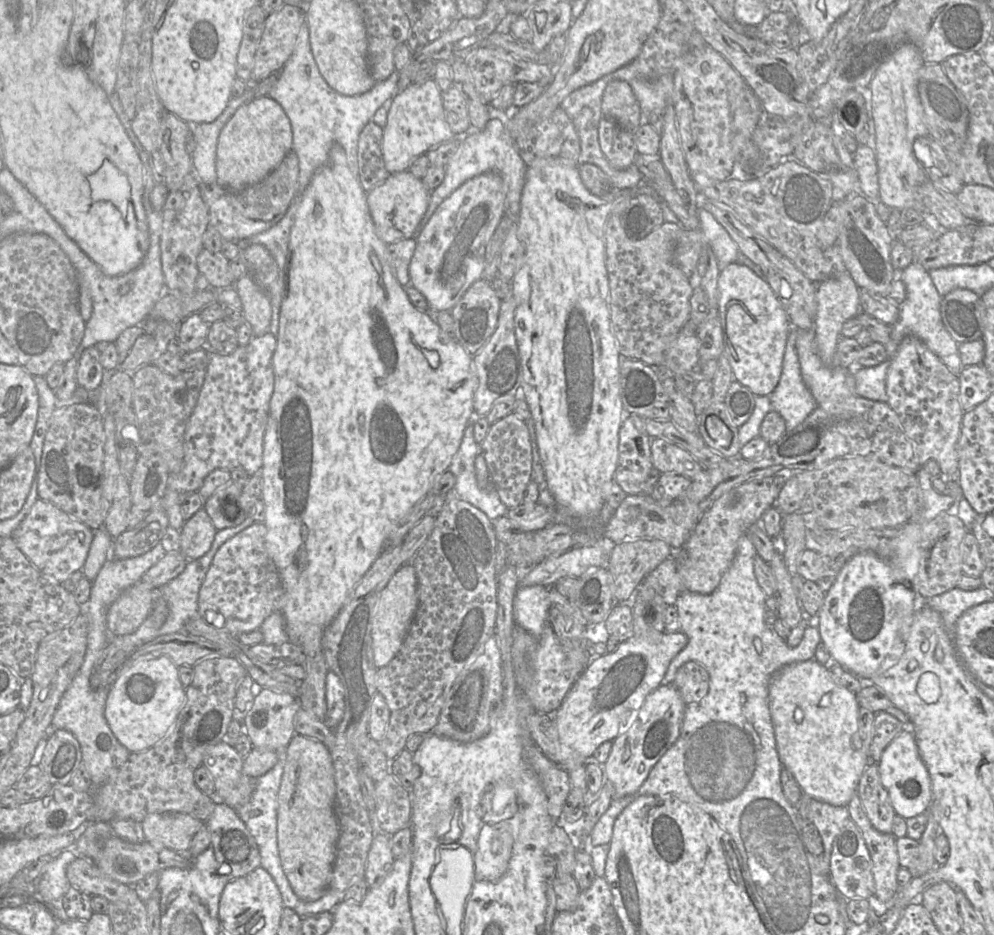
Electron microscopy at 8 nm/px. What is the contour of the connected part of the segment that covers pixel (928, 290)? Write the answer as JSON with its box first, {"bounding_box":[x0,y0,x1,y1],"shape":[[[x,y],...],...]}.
{"bounding_box":[885,263,964,377],"shape":[[[911,263],[898,272],[898,279],[906,287],[906,299],[899,305],[899,318],[892,325],[890,340],[885,344],[888,358],[891,358],[898,349],[899,343],[906,337],[912,336],[923,342],[934,353],[949,371],[957,377],[964,368],[958,351],[959,343],[956,342],[946,330],[940,315],[939,295],[929,271],[918,263]]]}

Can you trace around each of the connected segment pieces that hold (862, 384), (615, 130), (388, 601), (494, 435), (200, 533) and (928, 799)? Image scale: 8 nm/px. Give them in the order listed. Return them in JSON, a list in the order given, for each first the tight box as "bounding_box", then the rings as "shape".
[{"bounding_box":[853,360,891,402],"shape":[[[891,360],[853,370],[854,394],[874,401],[887,402],[886,378]]]},{"bounding_box":[599,118,638,170],"shape":[[[602,118],[599,125],[600,148],[610,165],[624,170],[634,163],[638,155],[633,133],[620,127],[609,118]]]},{"bounding_box":[371,562,418,668],"shape":[[[406,562],[391,577],[382,590],[376,605],[372,623],[371,639],[374,665],[376,668],[386,666],[397,654],[413,622],[418,607],[418,581],[411,562]]]},{"bounding_box":[480,413,532,510],"shape":[[[511,413],[491,424],[488,434],[480,446],[491,483],[497,490],[500,500],[509,510],[520,505],[532,474],[532,444],[526,423]]]},{"bounding_box":[180,508,216,560],"shape":[[[201,508],[180,529],[180,551],[188,560],[200,558],[211,548],[216,531],[208,514]]]},{"bounding_box":[877,729,932,819],"shape":[[[904,729],[890,742],[877,765],[881,783],[898,816],[908,819],[928,812],[932,802],[931,779],[911,729]]]}]

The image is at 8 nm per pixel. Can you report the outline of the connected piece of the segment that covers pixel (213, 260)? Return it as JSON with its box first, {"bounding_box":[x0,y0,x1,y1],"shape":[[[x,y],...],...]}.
{"bounding_box":[197,248,234,290],"shape":[[[204,248],[197,258],[197,266],[200,274],[207,278],[210,288],[221,290],[234,287],[230,261],[222,252],[211,252]]]}

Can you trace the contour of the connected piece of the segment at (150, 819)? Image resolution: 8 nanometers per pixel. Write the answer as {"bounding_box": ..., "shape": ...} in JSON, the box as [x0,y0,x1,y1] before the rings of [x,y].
{"bounding_box":[141,813,203,854],"shape":[[[152,813],[143,819],[141,824],[147,842],[187,854],[203,821],[185,813]]]}

